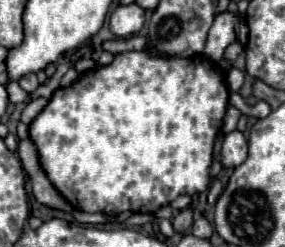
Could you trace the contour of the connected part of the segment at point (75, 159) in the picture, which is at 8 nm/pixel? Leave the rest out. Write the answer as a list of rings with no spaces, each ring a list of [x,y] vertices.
[[[154,47],[126,51],[106,67],[82,73],[72,85],[54,91],[44,111],[30,123],[30,139],[38,149],[40,169],[58,193],[86,213],[116,215],[122,211],[156,213],[178,195],[206,193],[210,187],[212,147],[228,107],[226,73],[208,57],[162,57]]]

